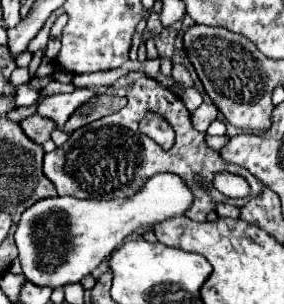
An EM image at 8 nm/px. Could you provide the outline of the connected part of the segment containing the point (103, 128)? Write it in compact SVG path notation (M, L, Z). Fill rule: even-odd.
M148 76L138 78L130 90L128 90L128 104L106 118L100 118L84 128L78 128L76 132L70 134L68 142L62 148L56 148L54 152L44 156L44 174L54 182L56 190L60 196L74 196L74 198L90 198L90 200L112 200L112 198L126 198L134 196L146 184L146 180L158 172L172 172L186 180L186 186L194 192L194 204L188 208L184 214L192 218L194 222L206 220L208 212L216 208L218 202L228 202L234 206L242 206L242 198L226 198L222 192L212 188L214 174L228 170L234 174L240 174L246 178L250 184L250 198L256 198L262 190L264 184L254 178L250 172L244 172L240 166L230 166L226 164L218 152L206 146L204 134L196 132L190 120L190 112L182 104L180 98L176 98L170 90L162 88L158 82L154 82ZM158 110L160 116L174 128L176 132L176 144L172 150L162 150L156 146L150 138L144 138L138 130L138 118L144 118L146 112ZM196 176L204 176L208 184L208 192L200 188L196 182Z

